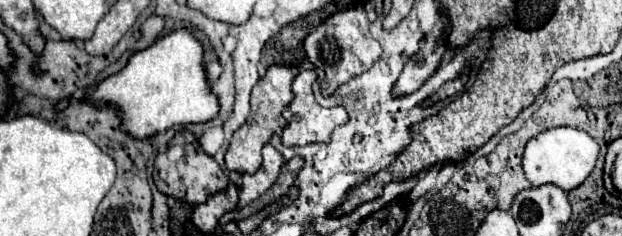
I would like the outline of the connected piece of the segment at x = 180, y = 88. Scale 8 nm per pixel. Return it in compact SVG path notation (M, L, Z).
M176 29L154 45L132 53L124 69L96 85L92 99L110 103L120 117L120 131L134 139L154 137L174 125L206 123L220 111L220 99L206 79L204 47L190 29Z

